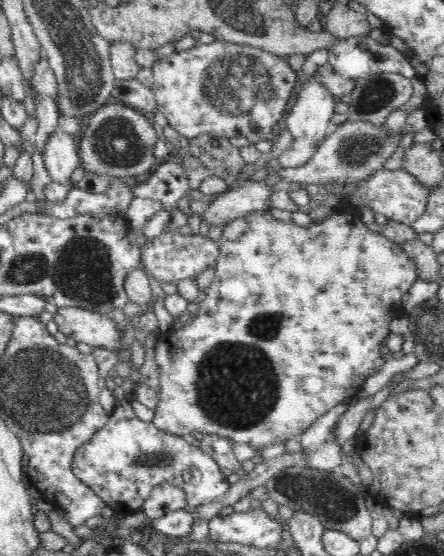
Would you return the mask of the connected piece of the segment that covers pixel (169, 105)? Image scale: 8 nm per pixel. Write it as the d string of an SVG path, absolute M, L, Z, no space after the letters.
M214 40L212 43L199 42L195 47L186 49L185 51L175 51L166 58L156 60L152 67L154 75L154 84L152 90L157 100L159 111L165 115L168 119L168 124L176 129L180 135L185 136L188 139L193 137L199 137L203 133L208 133L212 137L247 137L251 144L259 143L259 141L267 140L269 138L275 138L276 133L282 127L280 123L285 111L287 111L287 101L293 93L293 87L295 87L295 81L297 81L297 73L293 71L291 65L285 60L284 56L277 56L261 50L261 48L253 47L247 44L236 44L227 41Z

